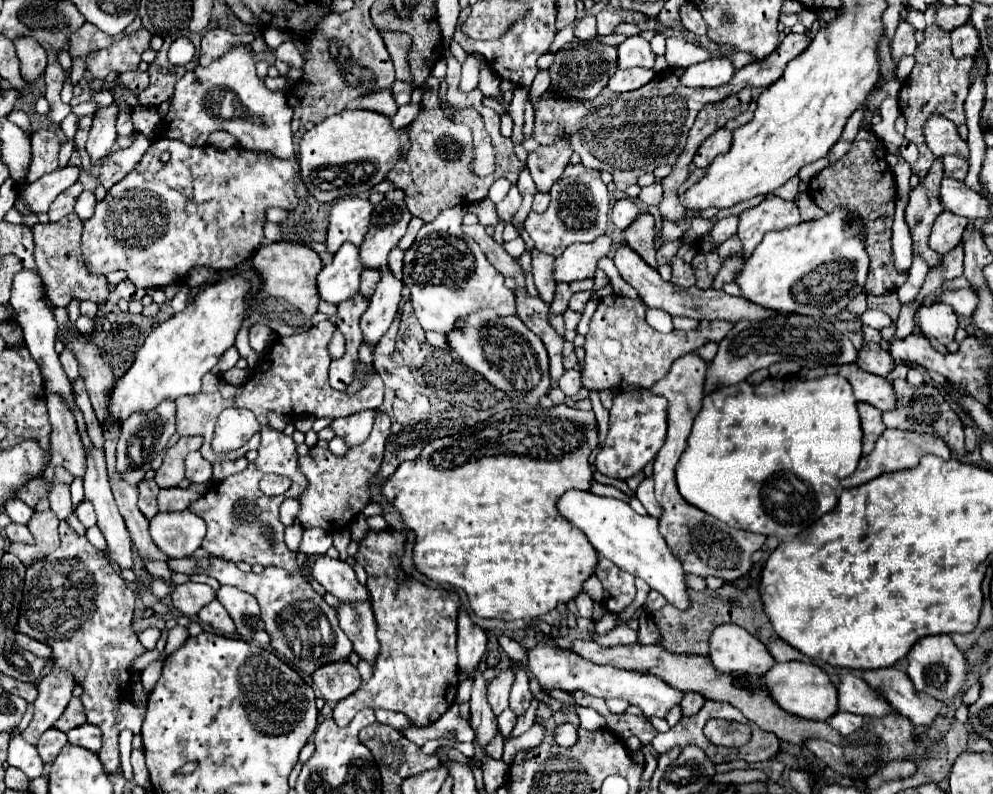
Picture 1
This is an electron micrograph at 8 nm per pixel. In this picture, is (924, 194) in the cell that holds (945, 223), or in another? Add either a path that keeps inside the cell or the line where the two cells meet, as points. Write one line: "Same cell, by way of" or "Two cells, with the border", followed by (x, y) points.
Two cells, with the border (943, 255), (938, 254), (938, 252), (930, 248), (929, 237), (935, 219), (944, 211)

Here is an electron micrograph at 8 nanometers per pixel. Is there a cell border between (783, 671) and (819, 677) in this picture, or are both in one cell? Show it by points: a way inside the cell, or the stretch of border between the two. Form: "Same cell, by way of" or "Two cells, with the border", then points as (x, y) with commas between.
Same cell, by way of (802, 672)

